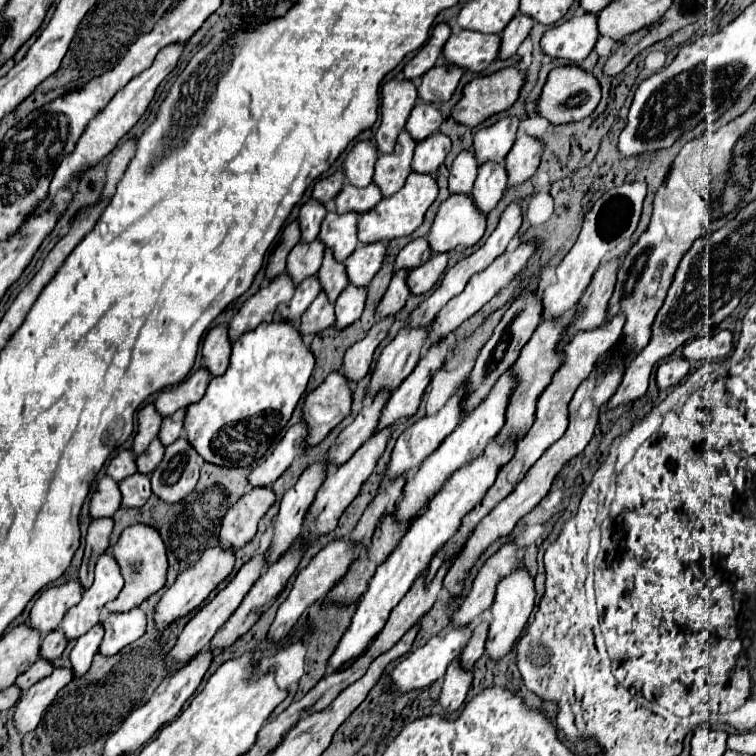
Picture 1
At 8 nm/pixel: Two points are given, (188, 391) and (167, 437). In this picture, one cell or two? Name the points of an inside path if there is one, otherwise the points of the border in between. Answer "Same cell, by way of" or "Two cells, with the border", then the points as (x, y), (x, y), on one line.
Two cells, with the border (164, 417), (171, 416), (171, 414), (174, 414), (175, 412), (177, 412), (177, 410), (186, 408)

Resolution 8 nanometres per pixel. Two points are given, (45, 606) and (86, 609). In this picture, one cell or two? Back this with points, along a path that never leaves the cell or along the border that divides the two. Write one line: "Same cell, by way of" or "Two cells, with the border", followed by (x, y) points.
Two cells, with the border (58, 629), (67, 610), (81, 601), (84, 589)

